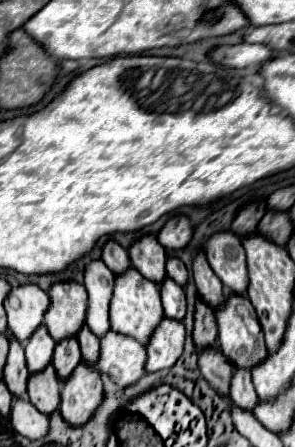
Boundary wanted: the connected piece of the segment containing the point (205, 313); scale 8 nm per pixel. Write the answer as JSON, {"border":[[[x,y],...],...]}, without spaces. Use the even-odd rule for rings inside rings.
{"border":[[[198,299],[196,303],[196,323],[194,323],[194,345],[216,345],[218,339],[218,327],[216,327],[216,317],[206,303]]]}

